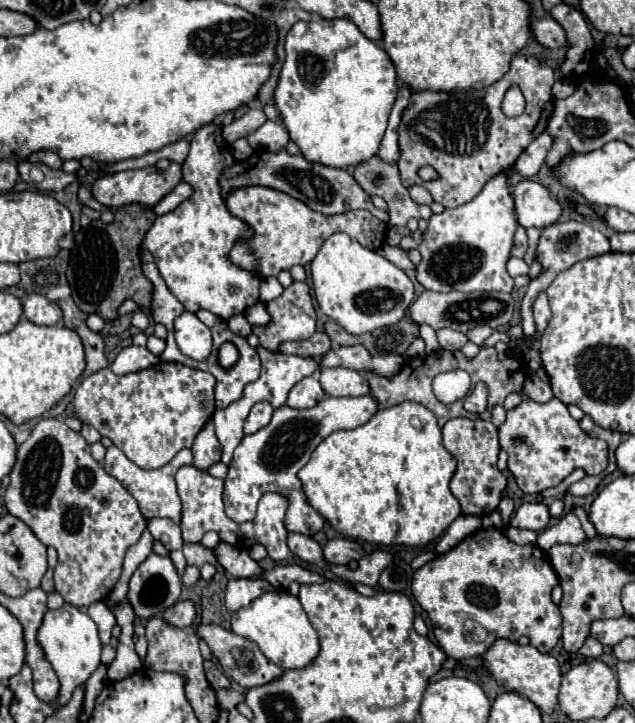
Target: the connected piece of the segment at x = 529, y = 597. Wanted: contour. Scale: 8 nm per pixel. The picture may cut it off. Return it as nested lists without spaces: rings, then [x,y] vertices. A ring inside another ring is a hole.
[[[490,528],[470,534],[456,548],[420,566],[414,572],[412,594],[418,604],[428,612],[434,636],[446,656],[472,658],[482,656],[500,638],[516,642],[520,636],[528,636],[530,644],[540,652],[550,652],[562,634],[562,616],[558,606],[552,602],[554,584],[556,576],[544,550],[540,550],[536,544],[518,546],[510,542],[502,530]],[[480,628],[486,632],[486,636],[480,634]]]

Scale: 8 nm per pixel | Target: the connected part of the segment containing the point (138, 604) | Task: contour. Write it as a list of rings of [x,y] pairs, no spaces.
[[[150,554],[132,574],[128,602],[138,618],[160,616],[180,598],[182,580],[168,556]]]

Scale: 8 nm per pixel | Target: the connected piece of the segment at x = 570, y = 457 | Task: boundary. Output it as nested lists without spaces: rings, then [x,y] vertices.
[[[524,398],[516,408],[506,412],[504,424],[498,426],[498,440],[500,448],[508,452],[508,470],[526,494],[538,494],[540,490],[558,486],[576,468],[584,468],[586,474],[600,474],[608,466],[608,446],[584,434],[566,404],[558,398],[544,404]]]

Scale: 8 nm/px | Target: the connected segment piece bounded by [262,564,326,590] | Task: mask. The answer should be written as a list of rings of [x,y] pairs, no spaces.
[[[288,564],[288,566],[276,566],[274,570],[262,574],[262,578],[266,578],[274,588],[278,590],[286,590],[290,586],[292,580],[298,580],[300,584],[314,584],[314,582],[324,582],[326,578],[316,574],[316,572],[310,572],[310,570],[304,570],[300,568],[298,564]]]

